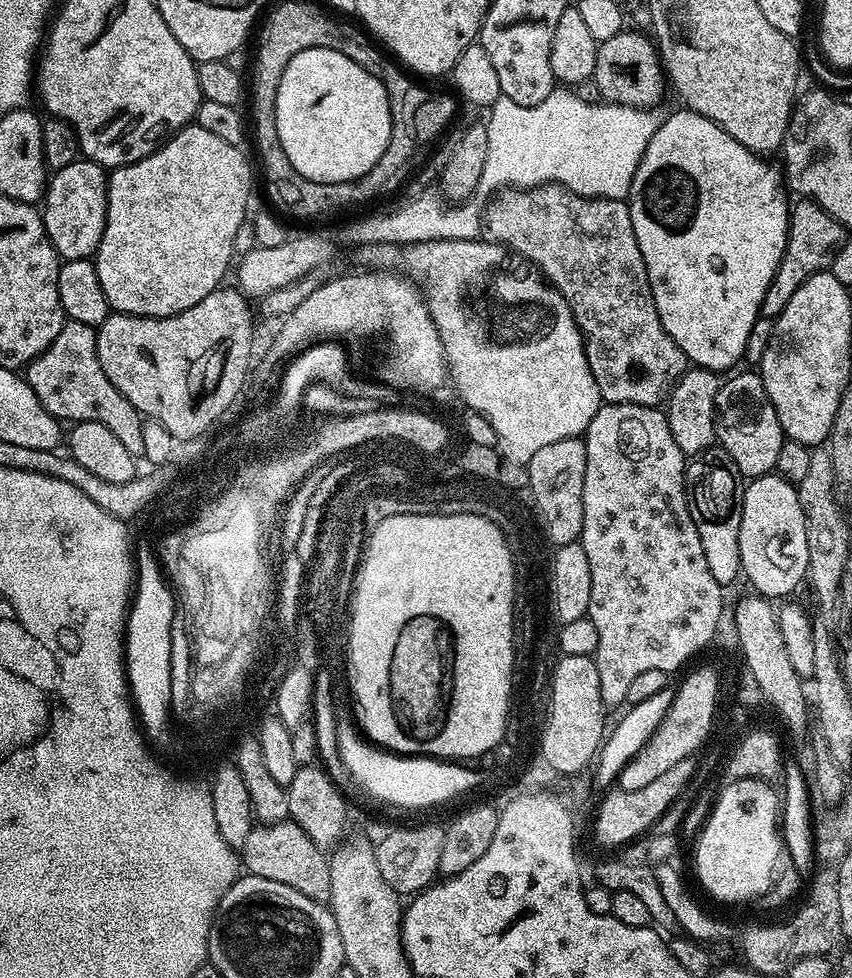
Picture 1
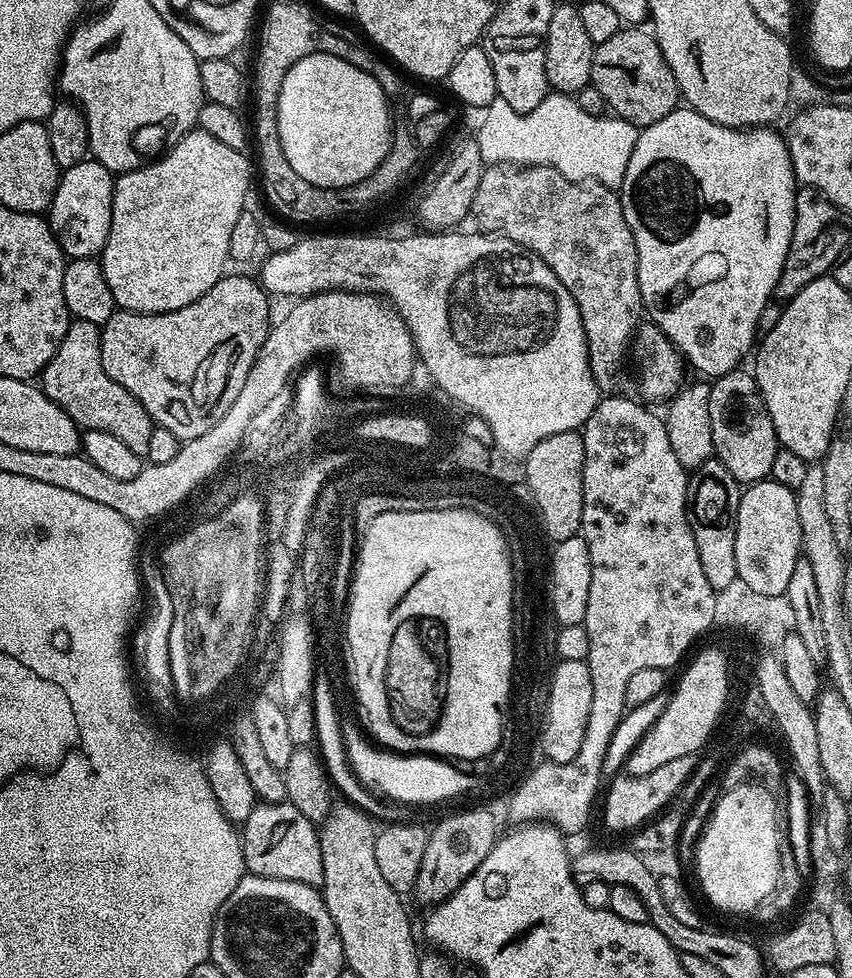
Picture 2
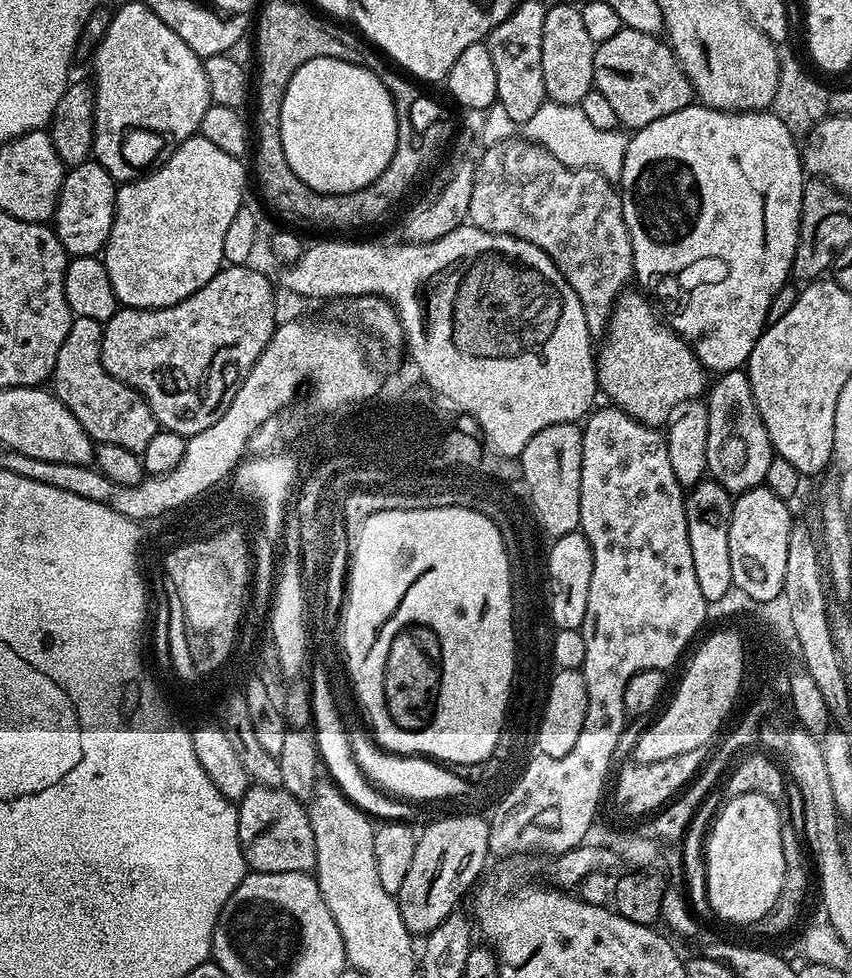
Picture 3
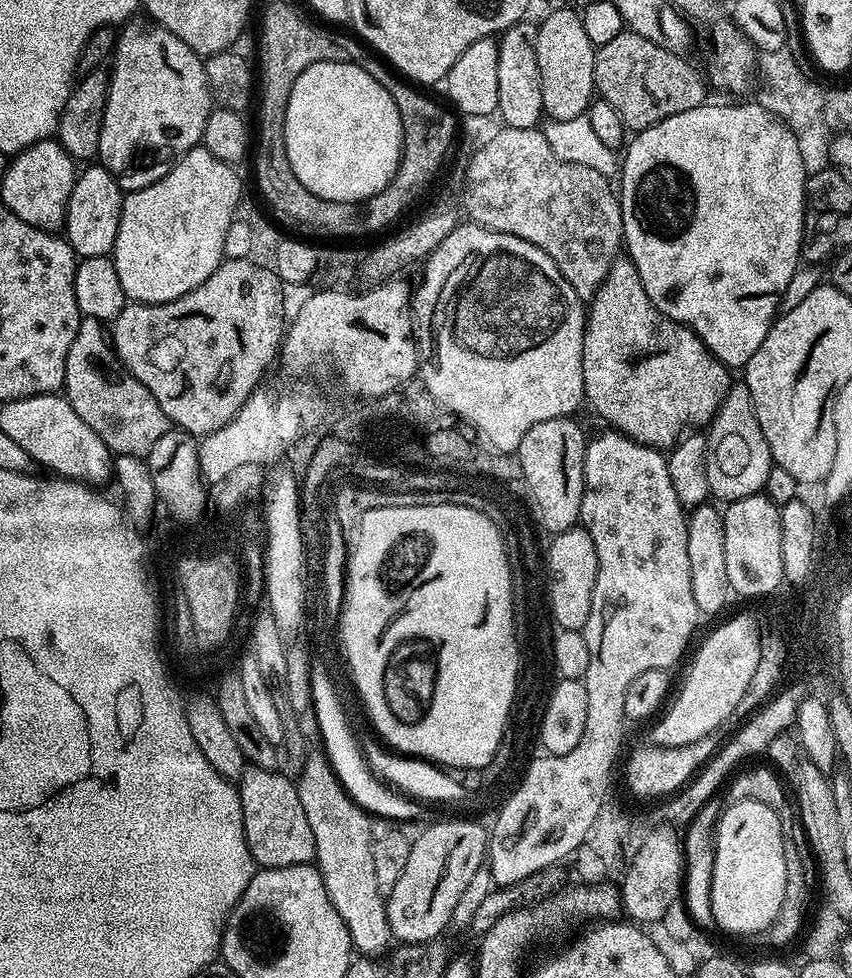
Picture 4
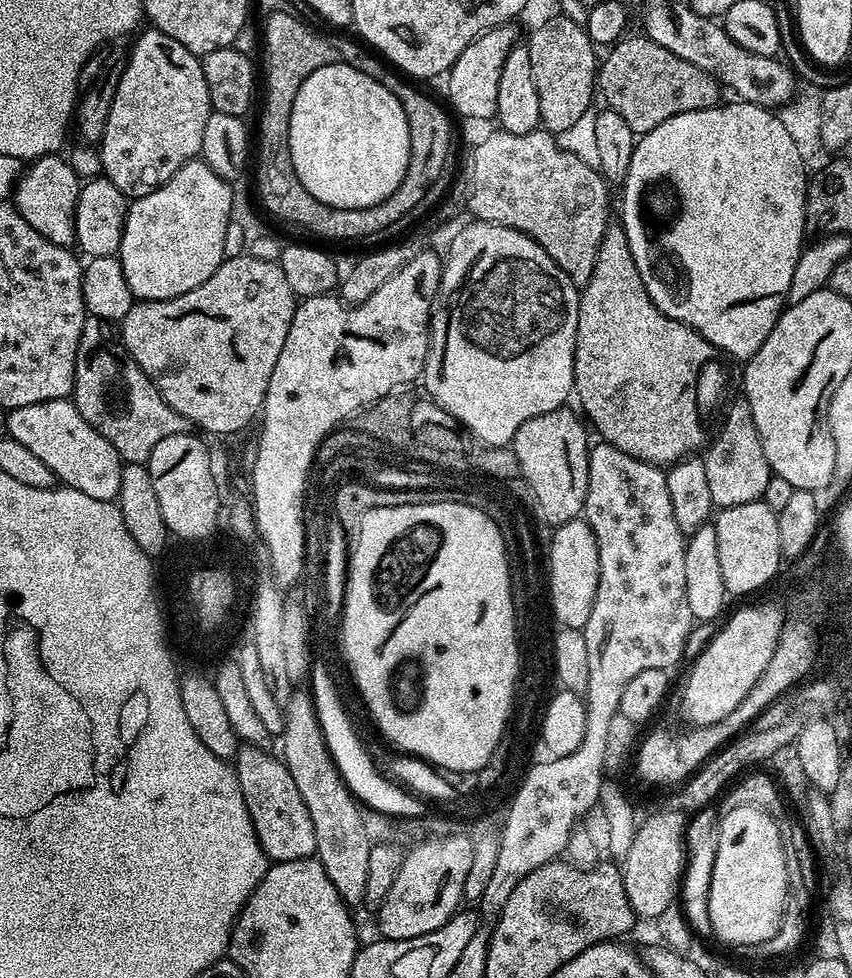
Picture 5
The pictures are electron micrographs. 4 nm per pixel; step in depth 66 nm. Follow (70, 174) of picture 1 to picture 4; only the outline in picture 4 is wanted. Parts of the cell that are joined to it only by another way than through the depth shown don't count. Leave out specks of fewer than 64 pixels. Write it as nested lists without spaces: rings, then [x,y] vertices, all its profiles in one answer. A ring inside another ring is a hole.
[[[95,166],[77,175],[74,190],[70,190],[70,202],[64,215],[63,235],[77,257],[108,256],[118,238],[118,222],[122,214],[125,193],[118,186],[107,168]]]

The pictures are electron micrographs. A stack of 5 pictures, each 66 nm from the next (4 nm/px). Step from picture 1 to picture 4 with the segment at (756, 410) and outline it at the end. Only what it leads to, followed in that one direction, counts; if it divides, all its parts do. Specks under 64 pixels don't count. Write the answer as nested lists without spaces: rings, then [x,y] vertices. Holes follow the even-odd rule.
[[[743,382],[733,383],[724,394],[720,409],[710,421],[708,457],[706,458],[706,478],[708,491],[717,501],[731,502],[747,496],[763,493],[766,474],[774,467],[770,446],[766,446],[766,434],[758,426],[754,402],[750,390]]]

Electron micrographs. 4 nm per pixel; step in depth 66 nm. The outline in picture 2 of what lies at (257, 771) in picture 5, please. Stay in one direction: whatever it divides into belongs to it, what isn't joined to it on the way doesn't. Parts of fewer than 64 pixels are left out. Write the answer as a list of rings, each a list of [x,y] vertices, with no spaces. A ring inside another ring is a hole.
[[[257,803],[242,824],[240,845],[244,851],[245,869],[251,875],[282,878],[286,882],[313,886],[323,885],[322,846],[317,825],[292,804]]]

